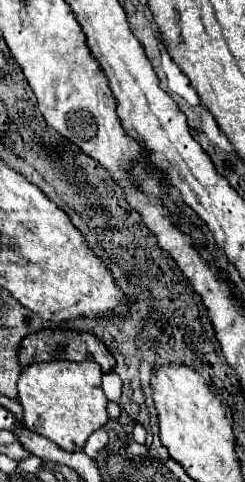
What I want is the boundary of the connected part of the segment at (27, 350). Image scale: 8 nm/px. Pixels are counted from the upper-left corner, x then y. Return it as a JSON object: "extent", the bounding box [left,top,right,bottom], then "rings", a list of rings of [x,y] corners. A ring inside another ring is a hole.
{"extent":[20,329,116,373],"rings":[[[42,329],[24,337],[20,347],[20,363],[32,365],[40,361],[68,359],[68,361],[96,361],[102,373],[114,371],[116,359],[92,333],[74,333],[66,329]]]}

